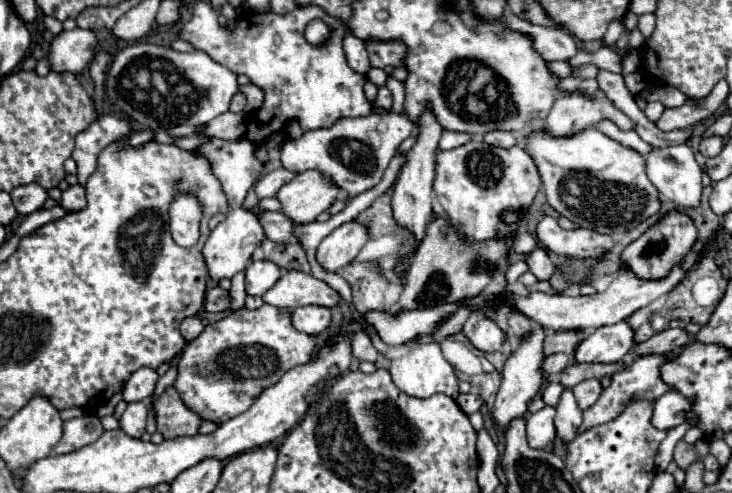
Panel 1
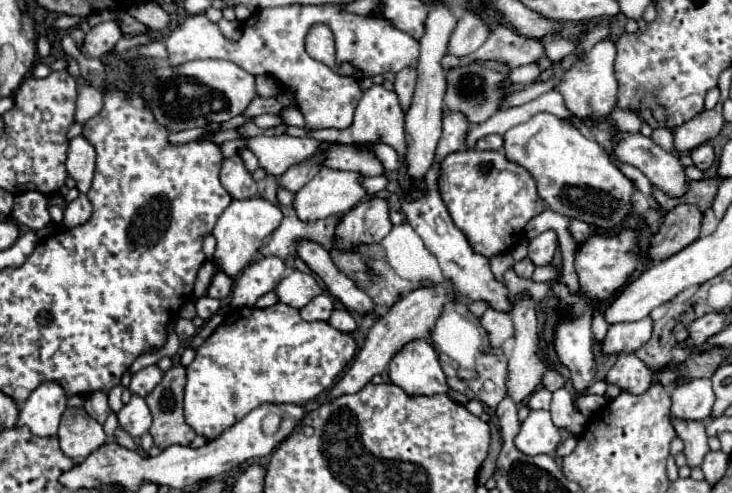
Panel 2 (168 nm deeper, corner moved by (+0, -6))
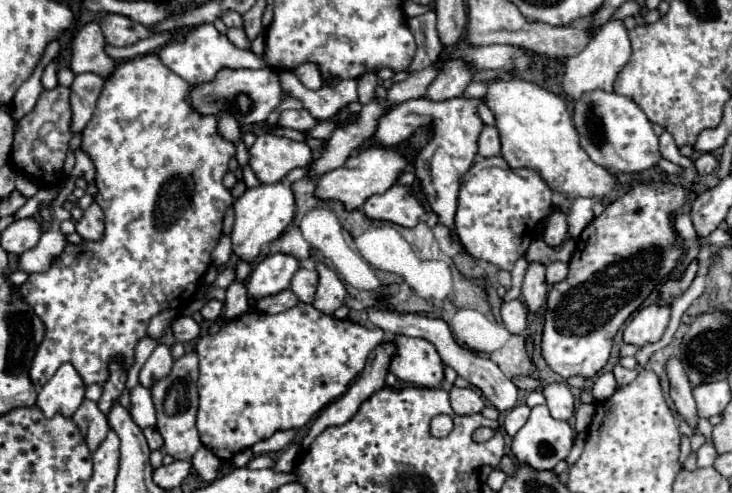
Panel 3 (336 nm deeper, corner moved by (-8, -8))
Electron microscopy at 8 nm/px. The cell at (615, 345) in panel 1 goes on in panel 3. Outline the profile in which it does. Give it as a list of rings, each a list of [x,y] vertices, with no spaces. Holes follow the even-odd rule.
[[[650,305],[638,311],[630,317],[630,321],[624,327],[624,343],[644,347],[650,343],[656,343],[668,325],[670,319],[670,307]]]

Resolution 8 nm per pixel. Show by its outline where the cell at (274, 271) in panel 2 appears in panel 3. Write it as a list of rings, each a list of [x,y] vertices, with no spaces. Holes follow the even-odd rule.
[[[274,253],[260,261],[250,277],[246,279],[246,289],[250,297],[268,297],[276,295],[290,287],[292,275],[300,269],[300,263],[292,255]]]

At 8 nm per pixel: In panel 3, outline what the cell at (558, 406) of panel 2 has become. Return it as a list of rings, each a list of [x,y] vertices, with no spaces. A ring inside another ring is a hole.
[[[566,383],[544,385],[542,393],[546,397],[546,405],[548,405],[548,409],[550,409],[554,419],[568,421],[574,415],[576,399],[574,399],[574,395],[570,391],[570,385],[566,385]]]

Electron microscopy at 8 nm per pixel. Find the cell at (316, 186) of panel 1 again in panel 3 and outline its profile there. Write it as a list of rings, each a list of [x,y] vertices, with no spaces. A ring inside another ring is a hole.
[[[368,147],[368,149],[360,151],[358,157],[350,157],[344,167],[324,173],[318,179],[314,195],[322,201],[340,201],[346,211],[360,209],[368,197],[390,189],[396,183],[398,175],[402,173],[404,165],[406,165],[404,153],[400,153],[396,149],[386,149],[386,147]]]

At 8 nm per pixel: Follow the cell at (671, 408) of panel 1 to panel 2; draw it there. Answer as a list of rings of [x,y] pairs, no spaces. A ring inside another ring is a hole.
[[[706,377],[690,379],[672,389],[672,417],[702,421],[710,417],[716,395],[712,391],[712,381]]]

